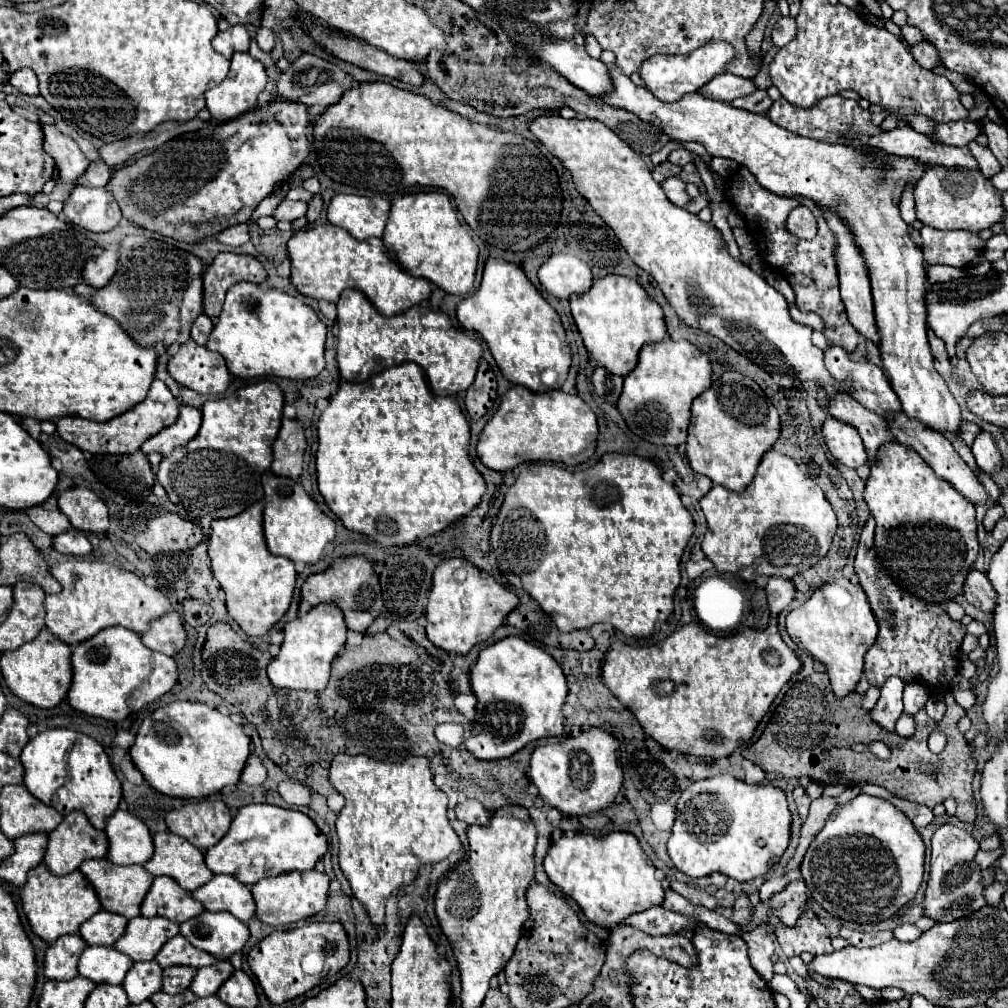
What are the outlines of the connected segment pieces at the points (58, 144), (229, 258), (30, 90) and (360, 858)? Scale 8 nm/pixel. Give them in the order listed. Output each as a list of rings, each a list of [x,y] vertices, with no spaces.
[[[41,124],[43,130],[43,150],[55,160],[61,184],[49,194],[49,200],[65,200],[75,188],[75,180],[87,170],[89,160],[79,150],[77,142],[61,134],[53,124]]]
[[[221,252],[207,268],[203,276],[203,308],[209,318],[221,314],[225,292],[237,282],[261,284],[267,280],[267,272],[261,262],[253,256],[241,256],[231,252]]]
[[[21,68],[17,72],[11,74],[9,78],[9,84],[19,90],[21,94],[27,94],[27,96],[39,96],[39,86],[37,86],[37,76],[31,68]]]
[[[337,754],[329,768],[329,782],[345,796],[345,806],[337,816],[339,864],[347,876],[355,898],[367,908],[375,926],[383,924],[385,900],[389,894],[417,878],[423,864],[437,864],[461,850],[457,832],[447,820],[447,794],[433,784],[429,758],[407,758],[403,762],[379,762],[365,754]]]

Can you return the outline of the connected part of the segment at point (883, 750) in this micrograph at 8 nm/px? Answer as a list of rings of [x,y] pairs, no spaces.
[[[872,742],[868,745],[856,743],[852,745],[852,749],[856,752],[871,752],[880,759],[886,760],[889,758],[891,751],[883,742]]]

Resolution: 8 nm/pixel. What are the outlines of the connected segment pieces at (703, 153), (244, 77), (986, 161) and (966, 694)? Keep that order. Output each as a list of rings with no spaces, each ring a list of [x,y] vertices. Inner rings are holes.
[[[682,142],[683,148],[698,155],[708,166],[712,160],[712,156],[700,144],[695,142]]]
[[[235,52],[231,58],[231,70],[227,74],[227,80],[223,80],[219,86],[207,90],[207,94],[205,94],[211,118],[223,122],[223,120],[233,120],[239,114],[249,112],[257,104],[257,96],[265,90],[265,84],[267,84],[265,66],[259,60],[255,60],[249,52]]]
[[[971,142],[969,144],[971,148],[971,154],[975,156],[975,160],[979,162],[979,170],[987,176],[987,178],[993,178],[999,170],[1001,170],[1001,164],[997,162],[997,158],[993,156],[993,152],[985,146],[979,146],[977,142]]]
[[[955,690],[953,696],[955,696],[955,702],[965,710],[969,710],[971,704],[975,704],[975,694],[971,690]]]

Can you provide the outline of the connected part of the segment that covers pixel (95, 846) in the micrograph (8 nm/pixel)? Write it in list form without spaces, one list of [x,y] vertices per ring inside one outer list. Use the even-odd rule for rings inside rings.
[[[75,810],[69,812],[63,822],[49,834],[49,846],[47,846],[47,854],[45,854],[45,864],[47,868],[57,874],[71,874],[75,872],[83,860],[91,860],[91,858],[105,858],[107,856],[107,836],[105,832],[97,830],[83,812]]]

